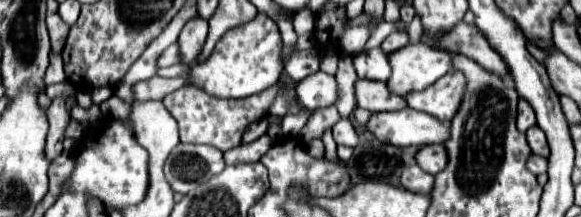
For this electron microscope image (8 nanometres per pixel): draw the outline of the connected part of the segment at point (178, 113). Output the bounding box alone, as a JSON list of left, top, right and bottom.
[162,88,278,152]

